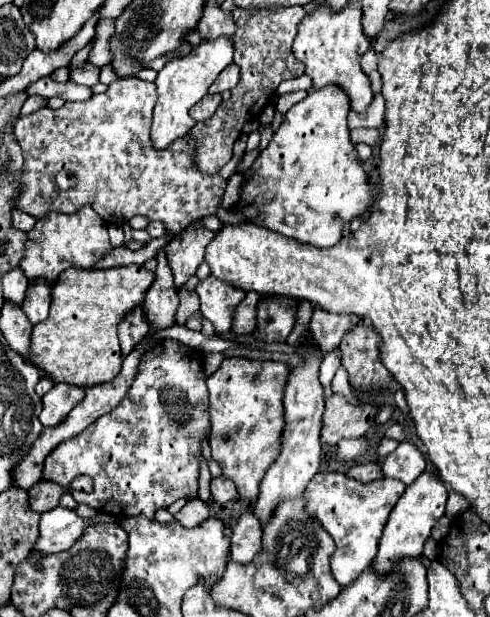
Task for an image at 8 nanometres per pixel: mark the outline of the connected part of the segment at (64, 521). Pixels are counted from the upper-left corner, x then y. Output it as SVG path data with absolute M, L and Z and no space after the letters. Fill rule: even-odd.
M57 506L55 510L41 514L41 534L33 546L33 552L57 554L69 550L77 542L77 538L81 538L87 526L89 524L85 522L85 518L81 518L75 510Z

